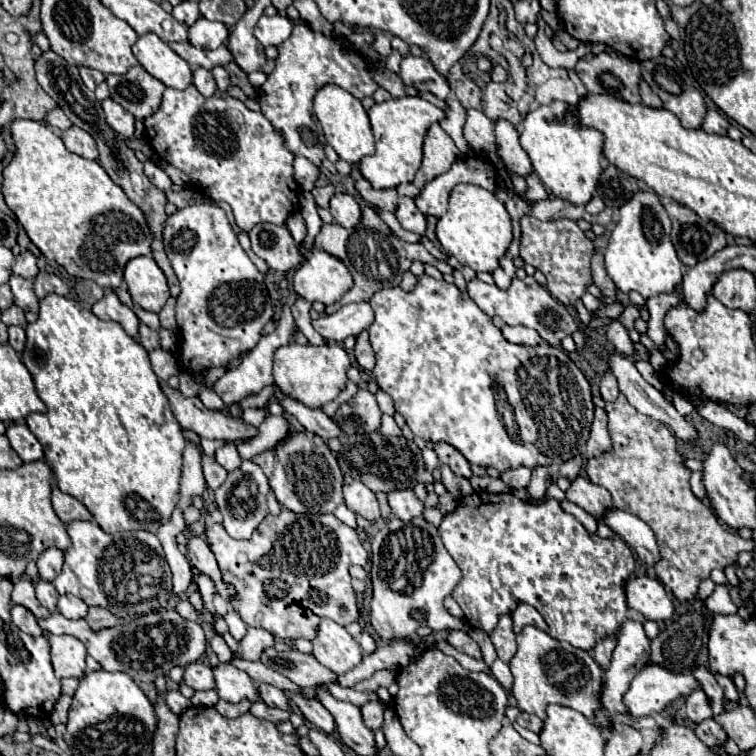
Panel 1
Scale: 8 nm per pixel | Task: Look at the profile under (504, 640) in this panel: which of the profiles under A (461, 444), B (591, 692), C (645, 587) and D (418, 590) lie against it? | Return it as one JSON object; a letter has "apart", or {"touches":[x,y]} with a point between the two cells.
{"A":"apart","B":{"touches":[517,648]},"C":"apart","D":"apart"}

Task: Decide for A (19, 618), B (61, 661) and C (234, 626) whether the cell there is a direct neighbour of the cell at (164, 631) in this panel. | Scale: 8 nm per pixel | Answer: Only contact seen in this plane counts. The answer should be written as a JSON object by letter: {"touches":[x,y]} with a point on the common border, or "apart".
{"A":{"touches":[40,626]},"B":{"touches":[70,635]},"C":"apart"}

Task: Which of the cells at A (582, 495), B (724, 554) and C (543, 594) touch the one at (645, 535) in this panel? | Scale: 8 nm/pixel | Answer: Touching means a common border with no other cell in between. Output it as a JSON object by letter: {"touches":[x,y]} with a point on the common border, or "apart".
{"A":{"touches":[604,511]},"B":{"touches":[648,527]},"C":{"touches":[628,547]}}

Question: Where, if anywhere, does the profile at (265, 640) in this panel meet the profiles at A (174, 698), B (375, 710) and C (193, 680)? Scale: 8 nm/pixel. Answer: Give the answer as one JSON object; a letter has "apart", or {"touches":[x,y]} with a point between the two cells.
{"A":"apart","B":"apart","C":"apart"}

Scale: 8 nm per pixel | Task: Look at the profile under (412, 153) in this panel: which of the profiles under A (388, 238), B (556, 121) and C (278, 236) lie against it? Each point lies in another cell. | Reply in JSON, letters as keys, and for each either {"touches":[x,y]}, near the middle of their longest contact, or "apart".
{"A":"apart","B":"apart","C":"apart"}

